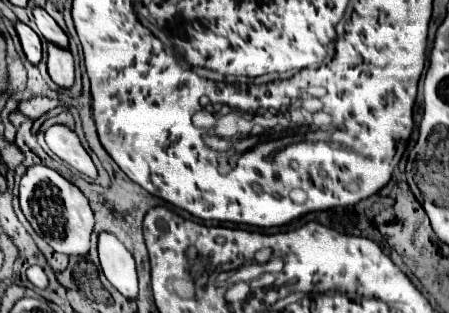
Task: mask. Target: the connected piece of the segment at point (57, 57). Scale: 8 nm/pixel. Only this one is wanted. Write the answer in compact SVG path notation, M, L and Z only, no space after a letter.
M48 43L48 73L52 81L64 89L74 85L74 59L70 51Z

